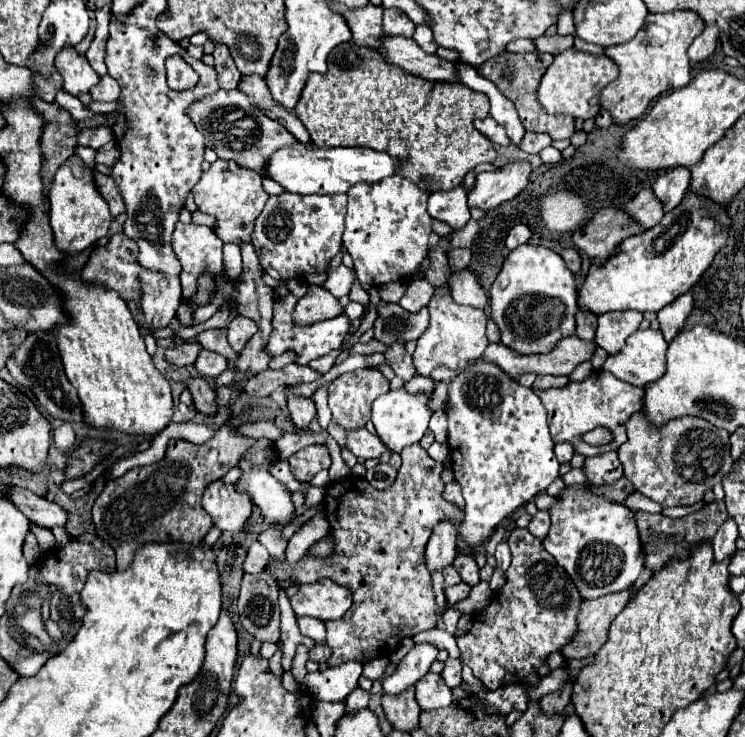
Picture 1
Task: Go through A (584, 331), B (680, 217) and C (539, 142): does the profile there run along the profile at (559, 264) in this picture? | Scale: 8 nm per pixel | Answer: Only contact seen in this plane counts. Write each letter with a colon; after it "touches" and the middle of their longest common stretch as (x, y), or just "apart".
A: touches (575, 321)
B: touches (578, 297)
C: apart

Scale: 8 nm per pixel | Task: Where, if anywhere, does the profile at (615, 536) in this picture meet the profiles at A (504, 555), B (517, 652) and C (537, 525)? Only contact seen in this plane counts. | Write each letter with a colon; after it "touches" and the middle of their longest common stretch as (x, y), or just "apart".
A: apart
B: touches (563, 568)
C: touches (550, 524)

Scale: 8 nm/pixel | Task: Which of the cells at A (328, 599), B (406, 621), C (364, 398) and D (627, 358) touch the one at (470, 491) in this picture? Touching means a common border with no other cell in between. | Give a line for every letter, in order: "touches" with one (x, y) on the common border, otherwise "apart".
A: apart
B: touches (462, 520)
C: apart
D: apart

